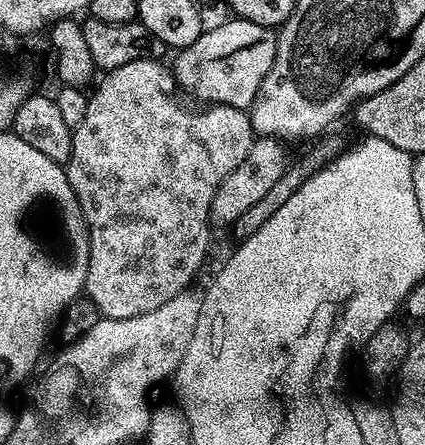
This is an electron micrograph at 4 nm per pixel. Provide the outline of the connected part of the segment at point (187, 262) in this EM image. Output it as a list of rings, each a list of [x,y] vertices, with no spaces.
[[[159,58],[139,59],[126,65],[118,65],[118,69],[107,72],[103,76],[100,88],[89,94],[86,105],[86,117],[82,117],[82,125],[72,132],[72,152],[66,164],[68,180],[76,194],[78,205],[84,214],[84,224],[88,226],[88,272],[84,278],[83,294],[91,300],[103,318],[130,318],[140,314],[148,314],[158,309],[176,294],[182,293],[200,271],[204,258],[208,255],[208,227],[210,228],[210,201],[214,201],[214,193],[218,193],[218,185],[238,169],[242,157],[250,153],[250,145],[254,138],[252,121],[247,110],[238,107],[218,107],[200,109],[204,111],[187,111],[179,107],[164,90],[173,86],[174,79],[166,68],[160,64]]]

